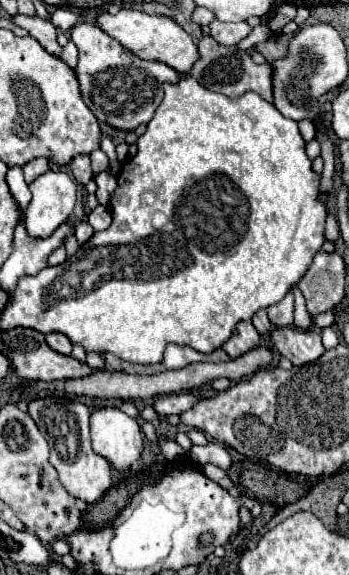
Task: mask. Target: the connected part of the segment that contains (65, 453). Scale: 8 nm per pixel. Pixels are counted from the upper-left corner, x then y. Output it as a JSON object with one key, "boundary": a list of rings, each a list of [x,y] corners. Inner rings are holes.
{"boundary":[[[47,396],[29,402],[29,414],[35,420],[41,434],[51,446],[51,464],[59,472],[59,480],[65,490],[87,504],[95,504],[111,488],[111,466],[103,456],[97,456],[89,440],[89,408],[81,402],[73,402],[63,396]]]}

